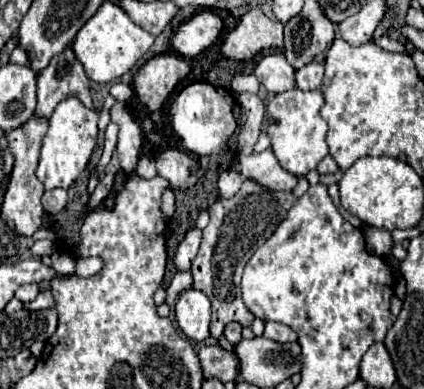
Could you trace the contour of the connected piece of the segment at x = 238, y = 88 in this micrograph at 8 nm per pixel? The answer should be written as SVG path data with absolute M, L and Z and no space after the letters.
M249 74L249 76L233 76L231 88L233 88L235 94L243 94L243 92L257 94L259 92L259 82L257 82L257 78L253 74Z

